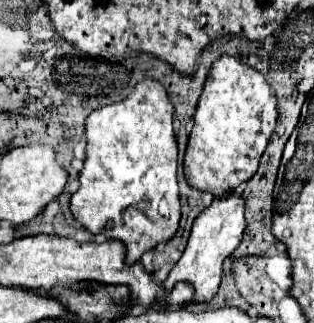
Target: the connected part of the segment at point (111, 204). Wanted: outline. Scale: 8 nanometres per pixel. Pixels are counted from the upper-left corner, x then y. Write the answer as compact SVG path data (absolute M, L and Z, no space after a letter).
M146 77L124 101L94 109L86 119L86 161L70 209L92 233L124 241L128 263L178 231L178 141L172 117L174 107L164 85Z

